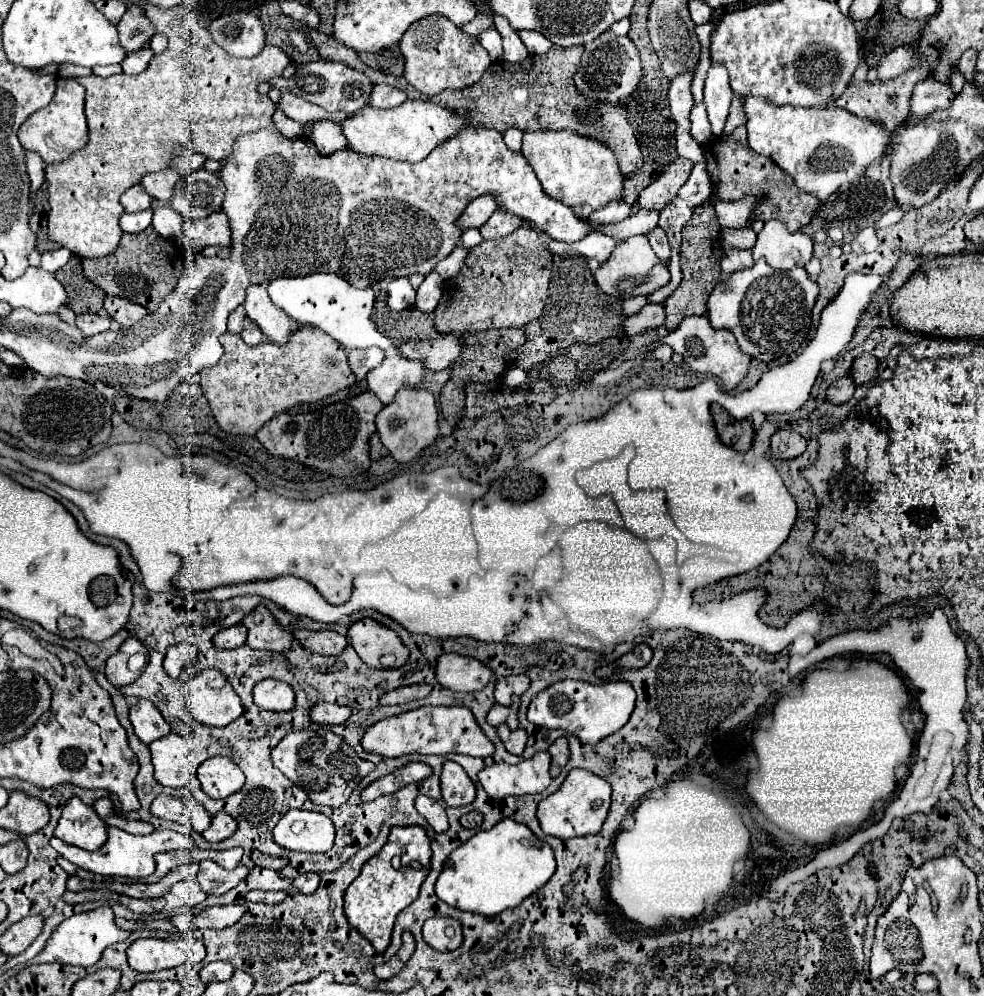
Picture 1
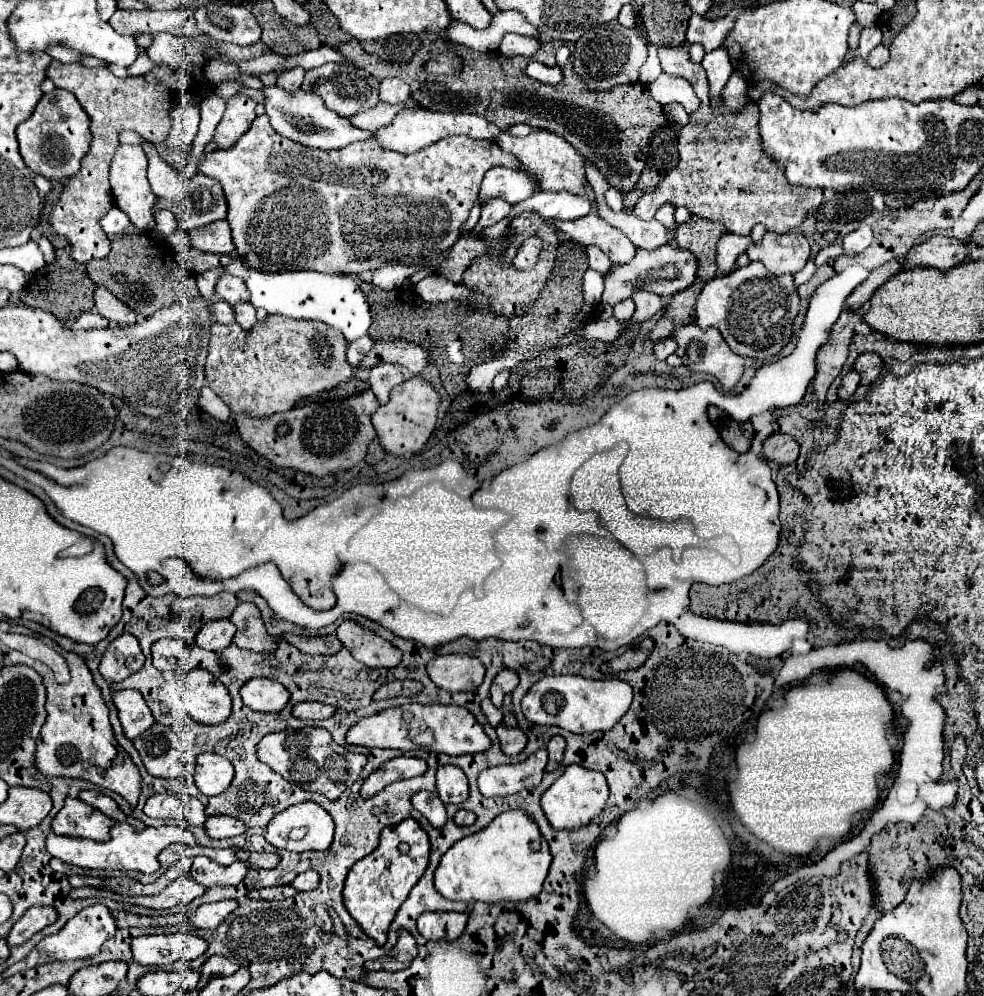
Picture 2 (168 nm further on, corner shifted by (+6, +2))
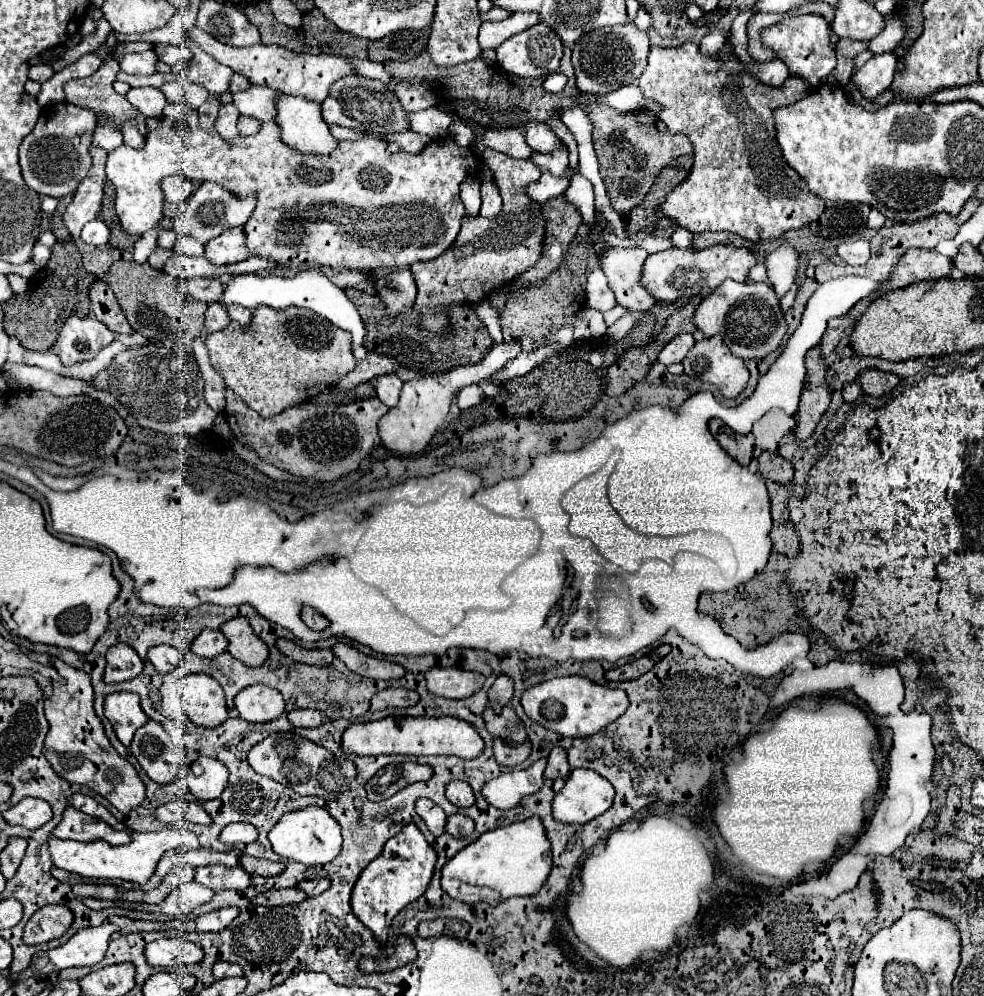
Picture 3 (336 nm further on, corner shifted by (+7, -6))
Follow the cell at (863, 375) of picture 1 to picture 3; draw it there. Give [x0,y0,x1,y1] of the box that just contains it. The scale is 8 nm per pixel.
[857,368,899,396]

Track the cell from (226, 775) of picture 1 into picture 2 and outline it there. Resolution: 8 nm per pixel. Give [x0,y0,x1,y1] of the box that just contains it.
[194,752,234,796]

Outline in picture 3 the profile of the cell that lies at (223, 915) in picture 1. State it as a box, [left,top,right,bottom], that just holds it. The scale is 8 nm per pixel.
[197,908,239,932]

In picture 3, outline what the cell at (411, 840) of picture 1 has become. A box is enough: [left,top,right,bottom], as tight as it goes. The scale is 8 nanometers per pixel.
[351,824,437,948]

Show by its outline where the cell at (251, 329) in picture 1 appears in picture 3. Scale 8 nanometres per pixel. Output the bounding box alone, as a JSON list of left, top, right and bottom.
[227,306,251,326]

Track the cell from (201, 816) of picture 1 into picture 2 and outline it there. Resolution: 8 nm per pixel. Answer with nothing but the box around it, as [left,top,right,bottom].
[144,794,206,826]

